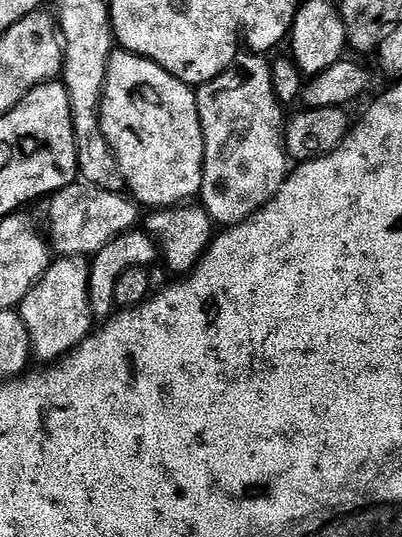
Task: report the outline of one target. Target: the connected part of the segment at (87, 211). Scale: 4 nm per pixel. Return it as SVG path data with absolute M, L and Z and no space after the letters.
M73 184L55 195L54 202L56 242L69 258L96 255L102 247L120 235L127 234L137 225L137 203L129 200L123 193L115 194L109 190L99 190L96 186L85 188L83 185Z

